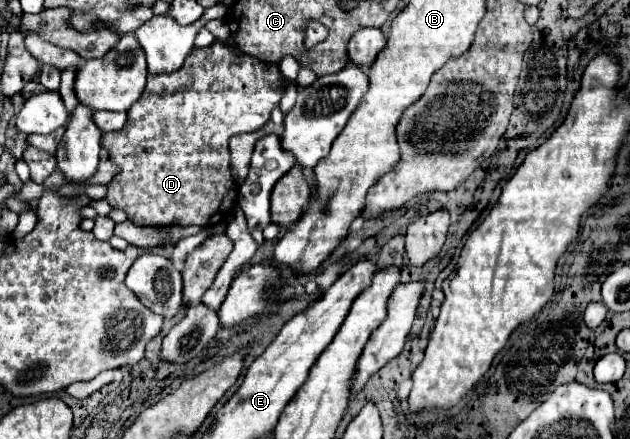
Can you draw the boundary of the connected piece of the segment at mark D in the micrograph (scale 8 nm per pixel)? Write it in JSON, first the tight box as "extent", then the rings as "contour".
{"extent":[102,41,282,227],"contour":[[[218,41],[206,49],[194,49],[178,73],[148,75],[146,91],[142,99],[130,107],[126,125],[102,137],[110,161],[122,169],[108,185],[106,201],[110,207],[126,211],[128,219],[142,227],[166,227],[172,223],[180,227],[210,227],[218,221],[226,221],[238,197],[238,185],[230,171],[228,141],[236,133],[260,129],[270,119],[272,107],[280,103],[282,93],[282,73],[278,65],[262,63],[250,55],[236,57],[230,47]]]}

